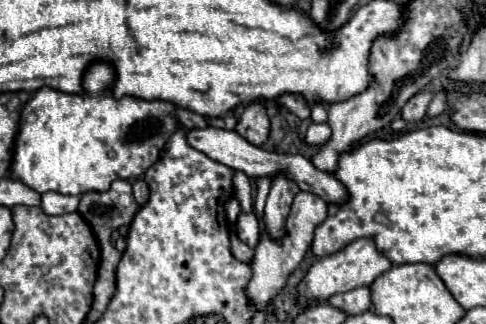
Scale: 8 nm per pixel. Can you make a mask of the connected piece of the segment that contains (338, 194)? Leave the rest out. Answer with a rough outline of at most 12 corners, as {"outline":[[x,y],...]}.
{"outline":[[189,130],[193,148],[249,178],[279,174],[327,204],[347,188],[299,154],[275,154],[235,130]]}

